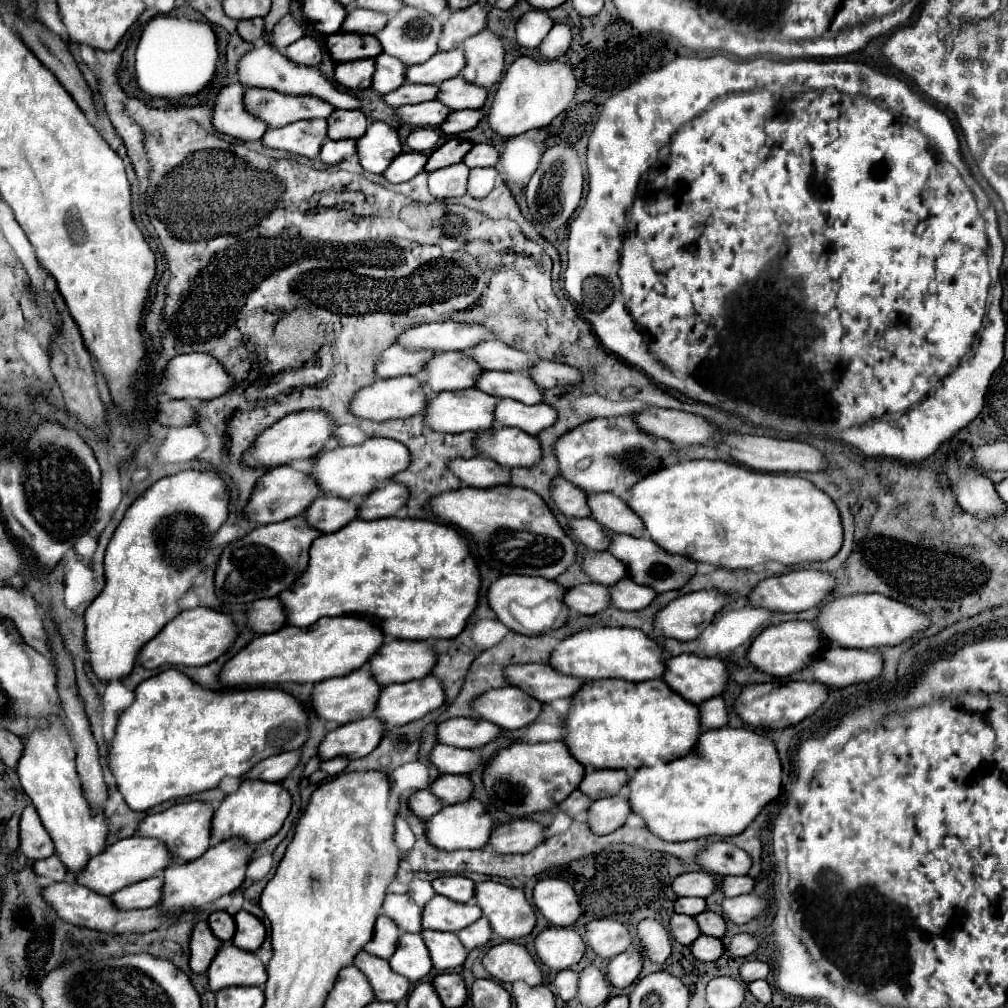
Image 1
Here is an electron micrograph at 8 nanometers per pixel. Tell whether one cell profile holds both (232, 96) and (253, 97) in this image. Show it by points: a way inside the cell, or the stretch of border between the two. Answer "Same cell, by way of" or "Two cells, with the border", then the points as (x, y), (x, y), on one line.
Two cells, with the border (245, 87), (243, 99), (244, 108), (250, 114), (252, 114), (253, 117), (259, 118), (262, 122), (265, 122), (267, 129)

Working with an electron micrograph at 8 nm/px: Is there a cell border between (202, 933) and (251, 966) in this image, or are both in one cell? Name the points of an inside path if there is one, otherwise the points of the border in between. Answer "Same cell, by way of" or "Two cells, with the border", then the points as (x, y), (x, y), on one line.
Two cells, with the border (207, 974), (208, 968), (211, 966), (212, 960), (214, 960), (216, 954), (219, 953), (220, 948), (224, 945), (224, 942)

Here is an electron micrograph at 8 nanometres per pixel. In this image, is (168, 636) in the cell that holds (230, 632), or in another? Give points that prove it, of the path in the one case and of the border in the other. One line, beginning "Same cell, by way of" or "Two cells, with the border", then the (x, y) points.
Same cell, by way of (187, 645)

